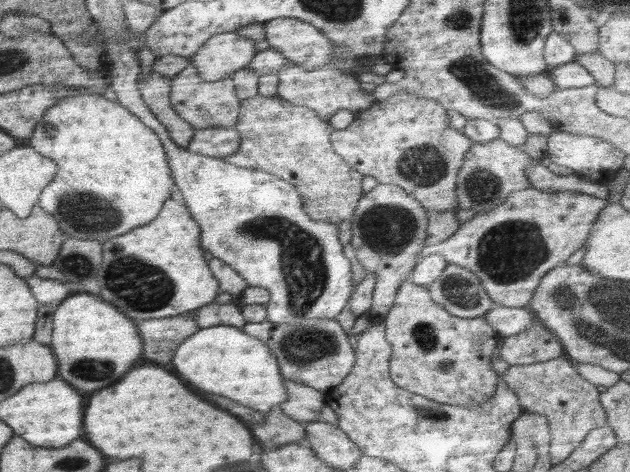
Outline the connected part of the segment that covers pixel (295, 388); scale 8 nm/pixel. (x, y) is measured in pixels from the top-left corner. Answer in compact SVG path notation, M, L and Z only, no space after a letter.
M286 378L283 384L289 399L279 405L281 410L298 422L319 421L319 412L326 407L326 393Z

